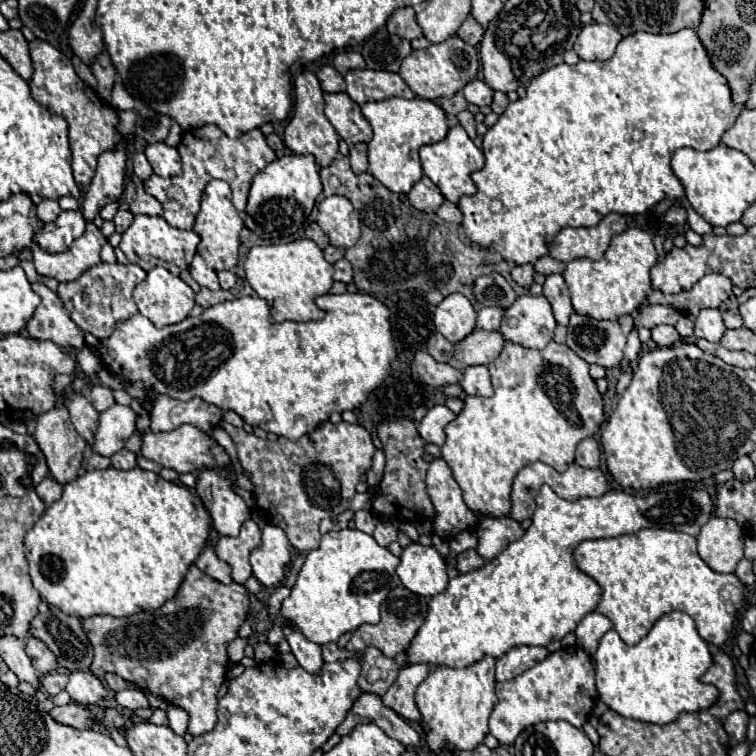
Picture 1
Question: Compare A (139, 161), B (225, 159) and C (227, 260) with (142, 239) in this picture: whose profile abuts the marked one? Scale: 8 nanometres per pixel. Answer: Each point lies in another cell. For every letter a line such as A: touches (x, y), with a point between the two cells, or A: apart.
A: apart
B: touches (174, 226)
C: touches (199, 240)

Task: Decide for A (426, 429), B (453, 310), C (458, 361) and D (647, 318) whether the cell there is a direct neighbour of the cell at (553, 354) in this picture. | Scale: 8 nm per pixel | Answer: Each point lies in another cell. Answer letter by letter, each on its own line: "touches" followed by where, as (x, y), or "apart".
A: touches (445, 427)
B: apart
C: touches (498, 354)
D: apart

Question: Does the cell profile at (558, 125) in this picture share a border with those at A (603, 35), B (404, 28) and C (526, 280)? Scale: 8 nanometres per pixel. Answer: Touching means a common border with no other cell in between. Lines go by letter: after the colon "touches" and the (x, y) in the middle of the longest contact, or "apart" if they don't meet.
A: touches (608, 58)
B: apart
C: touches (524, 264)

